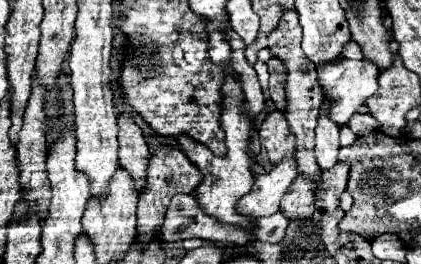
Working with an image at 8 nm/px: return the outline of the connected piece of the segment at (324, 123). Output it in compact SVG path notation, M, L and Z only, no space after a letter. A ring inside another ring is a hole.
M325 102L321 106L321 116L319 116L319 124L315 128L317 134L317 144L315 144L315 160L319 164L321 170L331 168L337 162L337 152L339 152L339 126L335 126L329 118L327 118L327 108L329 104Z

